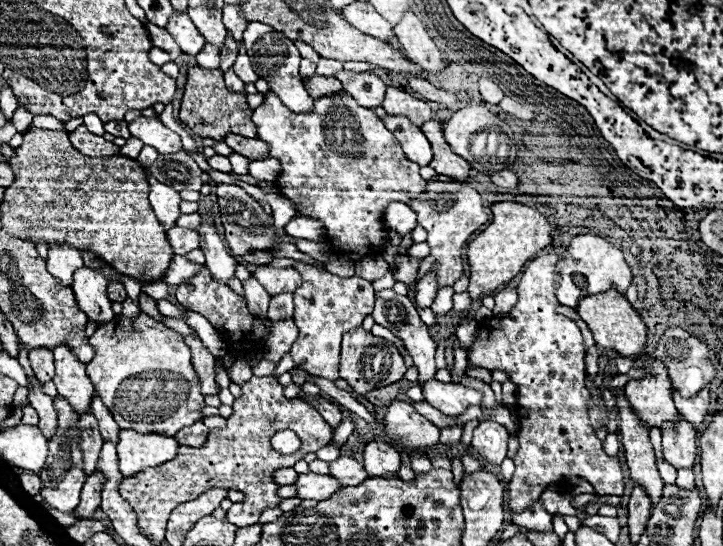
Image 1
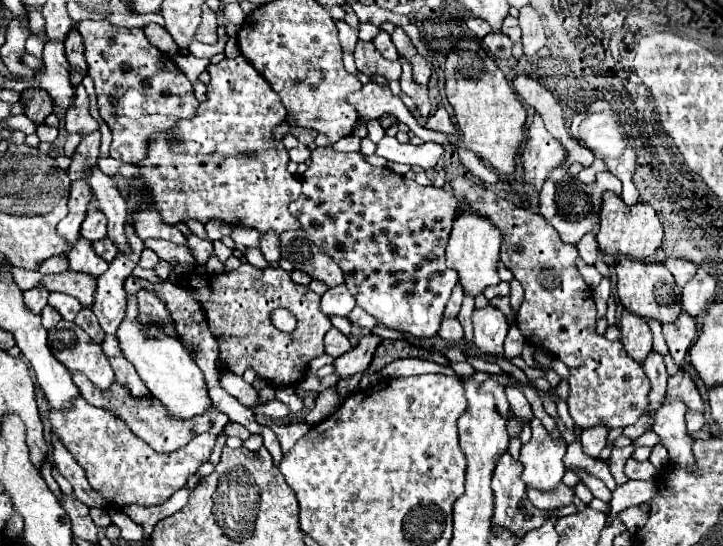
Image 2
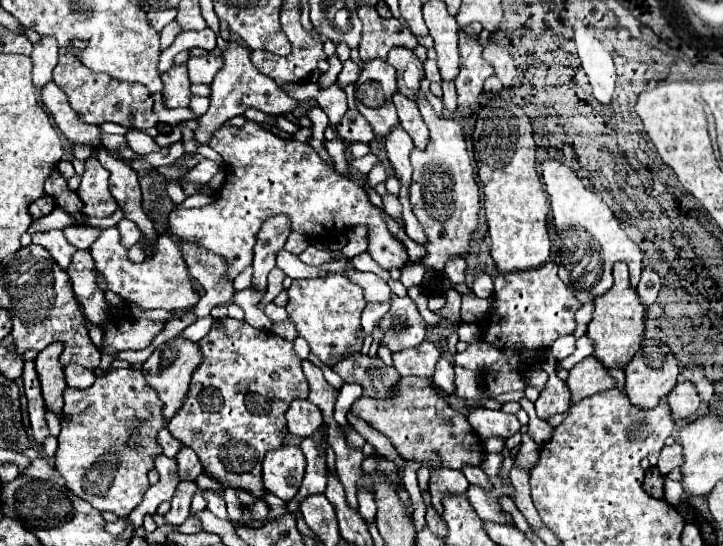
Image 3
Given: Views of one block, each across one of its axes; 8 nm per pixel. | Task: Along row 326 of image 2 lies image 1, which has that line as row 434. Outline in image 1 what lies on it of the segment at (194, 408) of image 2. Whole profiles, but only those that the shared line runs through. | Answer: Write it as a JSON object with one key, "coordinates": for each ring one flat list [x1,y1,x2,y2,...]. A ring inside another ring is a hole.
{"coordinates":[[120,430,118,460,122,476,134,476,136,472,164,464,178,452,174,436,162,434,138,434,134,430]]}

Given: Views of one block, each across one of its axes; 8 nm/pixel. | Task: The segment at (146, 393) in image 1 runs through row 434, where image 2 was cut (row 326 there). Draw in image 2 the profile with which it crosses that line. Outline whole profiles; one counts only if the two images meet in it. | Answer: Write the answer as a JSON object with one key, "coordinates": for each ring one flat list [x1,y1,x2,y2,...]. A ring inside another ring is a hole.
{"coordinates":[[140,290,140,292,136,294,136,298,138,298,138,304,140,304,140,320,142,320,142,322,158,322,158,324,162,324,168,332,172,332,172,334,176,332,174,322,172,322,172,318,170,318,166,306,162,304,162,300,160,300,156,294,146,292,146,290]]}

